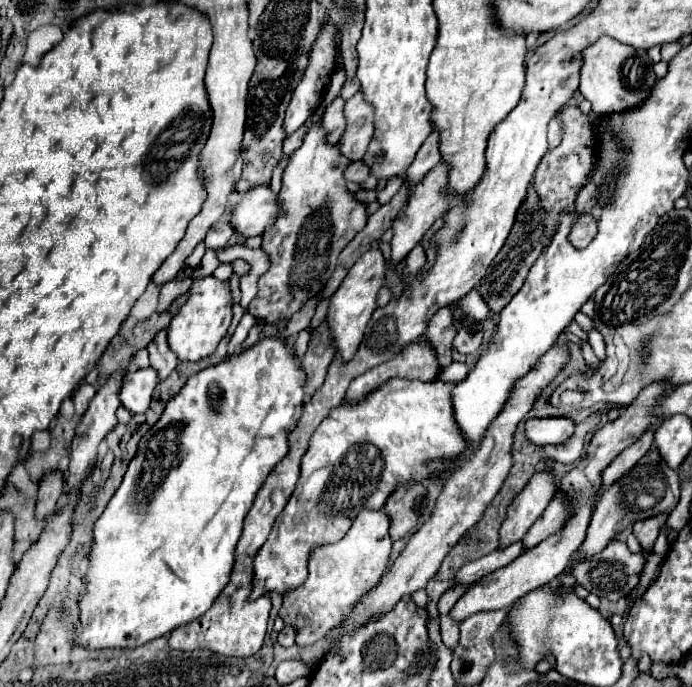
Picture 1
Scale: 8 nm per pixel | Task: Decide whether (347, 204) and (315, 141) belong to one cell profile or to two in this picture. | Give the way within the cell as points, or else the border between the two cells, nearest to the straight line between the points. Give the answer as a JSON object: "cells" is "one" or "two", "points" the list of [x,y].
{"cells":"one","points":[[341,197],[308,175],[310,151]]}

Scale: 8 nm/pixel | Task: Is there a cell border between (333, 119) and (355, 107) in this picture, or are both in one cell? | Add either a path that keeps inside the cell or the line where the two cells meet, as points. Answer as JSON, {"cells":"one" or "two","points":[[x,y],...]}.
{"cells":"two","points":[[337,144],[339,142],[339,139],[341,138],[342,132],[346,129],[346,117],[344,114],[344,106],[346,102]]}

